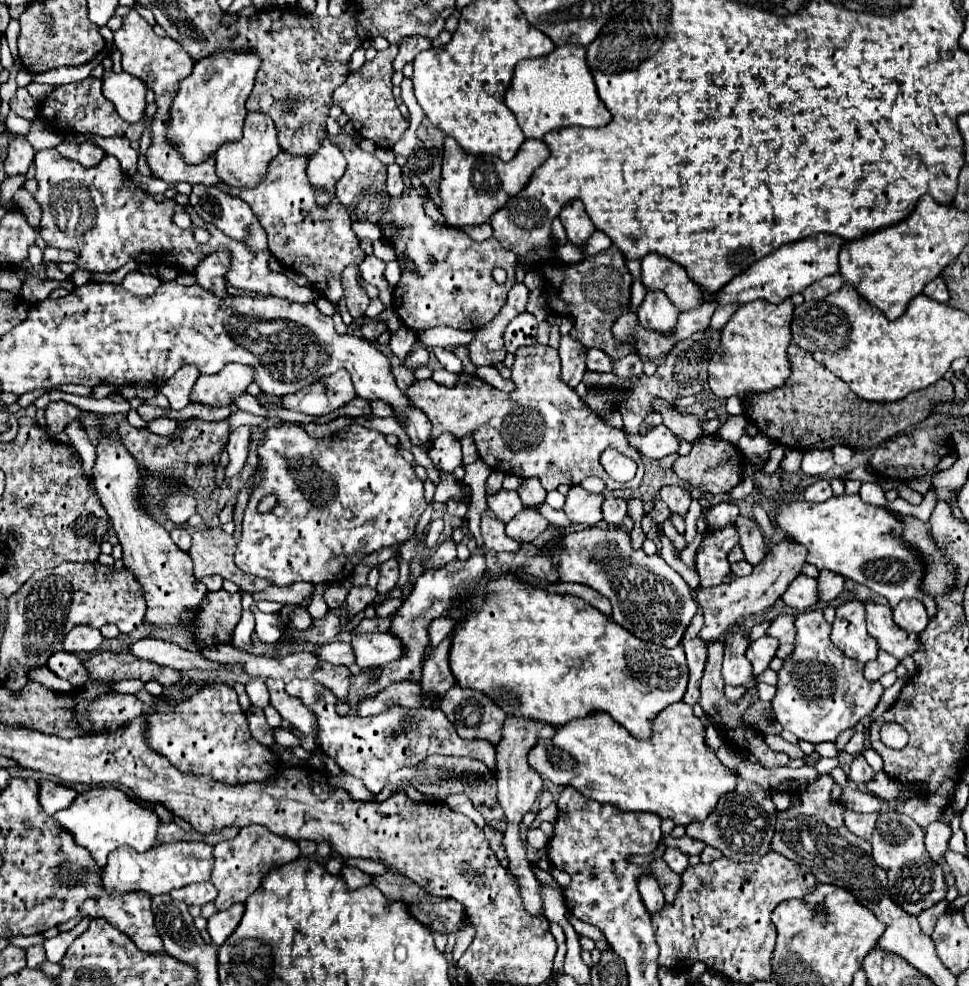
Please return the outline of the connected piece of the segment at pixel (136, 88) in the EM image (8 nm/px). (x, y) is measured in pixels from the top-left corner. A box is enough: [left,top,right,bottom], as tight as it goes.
[103,58,147,124]

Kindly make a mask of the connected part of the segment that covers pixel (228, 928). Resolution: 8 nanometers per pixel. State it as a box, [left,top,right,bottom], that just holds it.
[207,904,245,946]

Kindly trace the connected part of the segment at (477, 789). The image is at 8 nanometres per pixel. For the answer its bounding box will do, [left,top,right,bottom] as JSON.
[411,756,503,822]

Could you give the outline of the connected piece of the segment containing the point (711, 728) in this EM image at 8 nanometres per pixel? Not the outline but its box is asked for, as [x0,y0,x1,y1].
[706,725,724,750]

